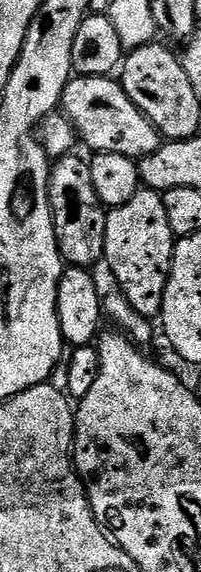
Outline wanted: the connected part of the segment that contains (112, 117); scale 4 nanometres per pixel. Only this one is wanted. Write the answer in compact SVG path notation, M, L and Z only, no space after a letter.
M75 77L63 90L62 114L75 127L75 134L92 147L92 152L121 153L121 157L140 160L157 153L161 146L159 130L133 105L123 92L122 82L111 77Z

